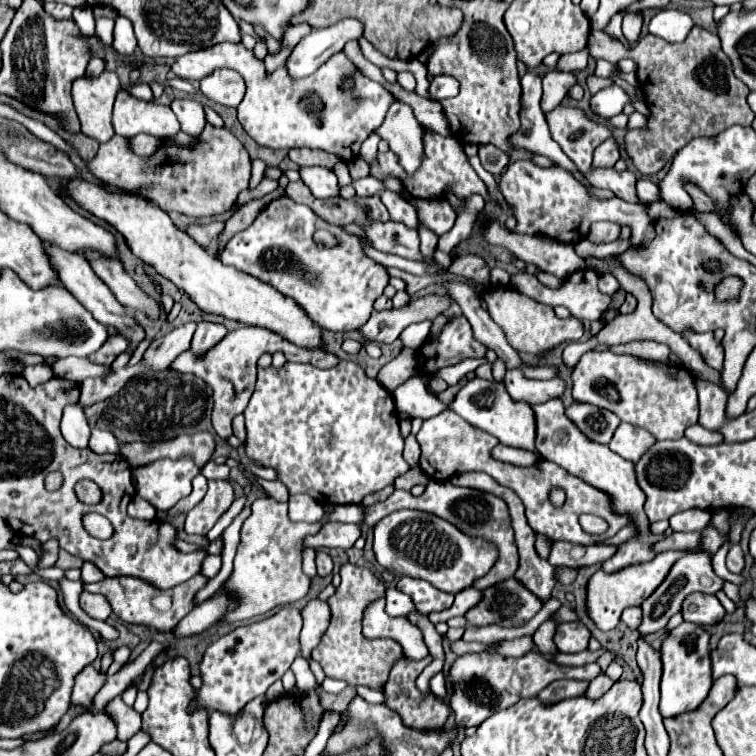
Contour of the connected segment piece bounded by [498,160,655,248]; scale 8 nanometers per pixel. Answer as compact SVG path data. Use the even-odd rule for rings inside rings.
M518 160L502 172L498 190L512 208L516 218L516 228L512 232L516 234L548 236L562 244L578 244L588 236L592 222L606 220L632 228L632 248L644 246L655 236L653 221L646 214L648 204L628 204L620 198L596 198L570 170L560 166L540 168L530 160Z

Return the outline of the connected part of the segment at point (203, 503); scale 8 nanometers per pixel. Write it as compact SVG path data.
M208 480L206 496L186 516L184 524L186 534L200 534L200 536L208 534L210 528L230 508L232 502L234 502L234 488L230 480Z

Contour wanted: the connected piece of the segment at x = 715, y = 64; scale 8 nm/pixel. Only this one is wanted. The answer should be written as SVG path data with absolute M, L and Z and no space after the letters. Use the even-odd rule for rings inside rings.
M696 26L680 44L646 34L628 58L638 64L640 88L652 112L648 130L628 130L626 134L626 152L642 174L656 174L692 138L716 136L734 124L752 124L754 112L746 104L750 90L736 80L732 64L720 48L718 34Z

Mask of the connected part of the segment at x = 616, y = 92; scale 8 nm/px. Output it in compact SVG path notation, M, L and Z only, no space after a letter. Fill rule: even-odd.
M608 86L592 96L592 110L604 118L616 116L624 110L626 104L632 104L632 96L620 86Z

